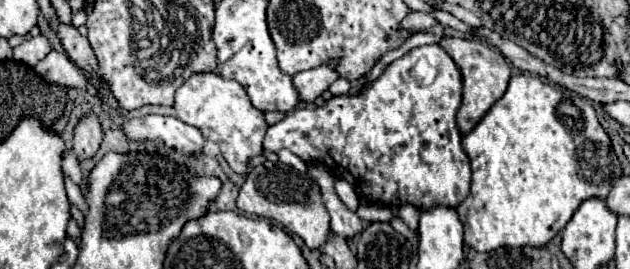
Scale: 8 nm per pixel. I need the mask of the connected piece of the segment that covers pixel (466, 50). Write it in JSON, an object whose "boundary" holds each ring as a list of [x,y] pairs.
{"boundary":[[[448,38],[440,46],[446,48],[446,52],[454,58],[458,68],[462,70],[464,92],[462,92],[462,106],[456,114],[456,122],[460,132],[466,134],[478,124],[478,120],[490,110],[490,106],[504,96],[510,80],[510,66],[506,64],[502,52],[498,52],[498,48],[494,48],[482,38]]]}

